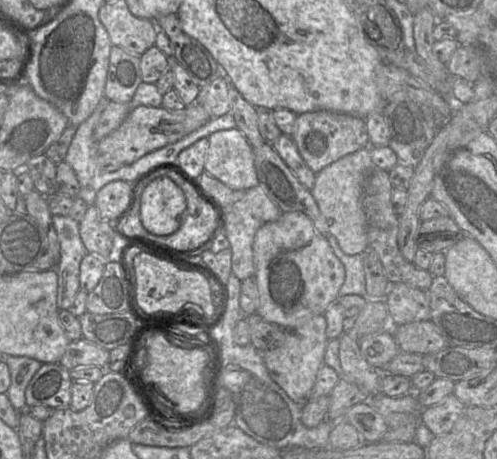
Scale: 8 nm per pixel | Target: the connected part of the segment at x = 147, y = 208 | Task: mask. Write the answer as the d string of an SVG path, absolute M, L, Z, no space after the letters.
M155 179L144 187L139 206L144 229L155 236L169 236L183 224L187 203L182 189L175 182Z

